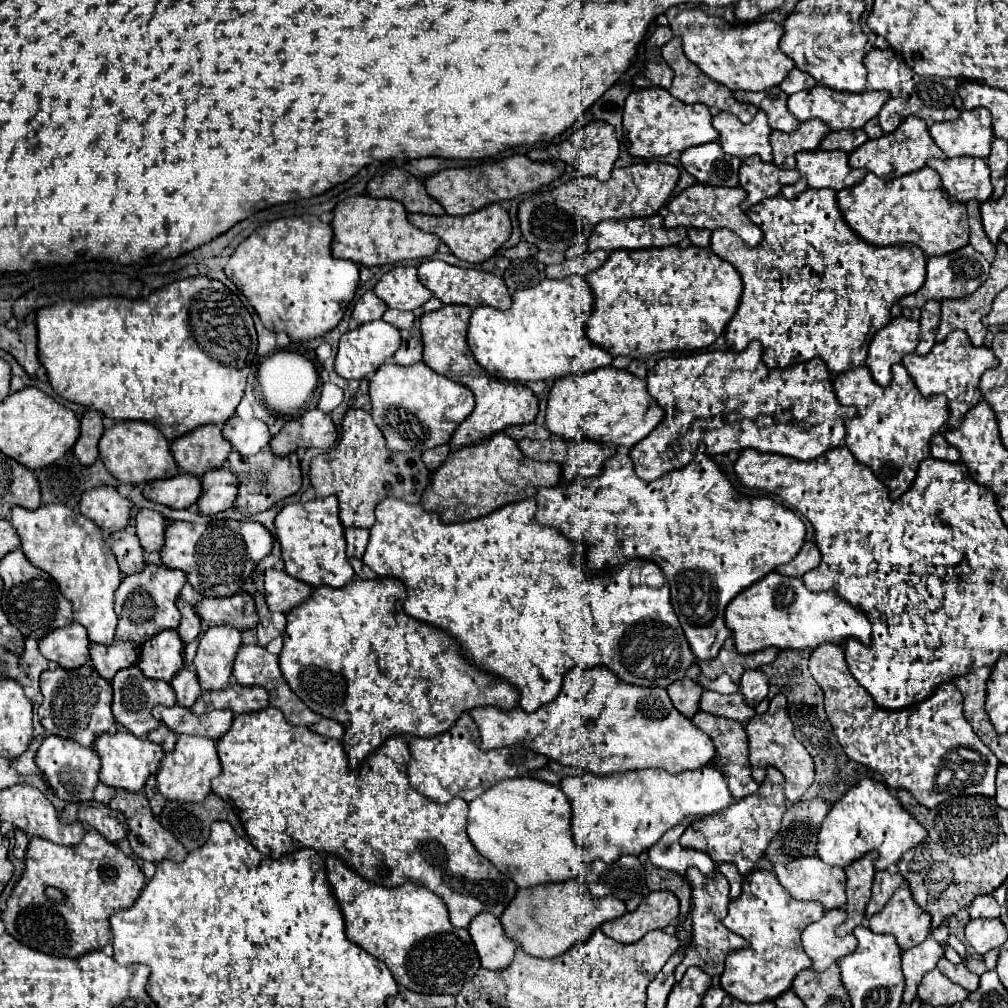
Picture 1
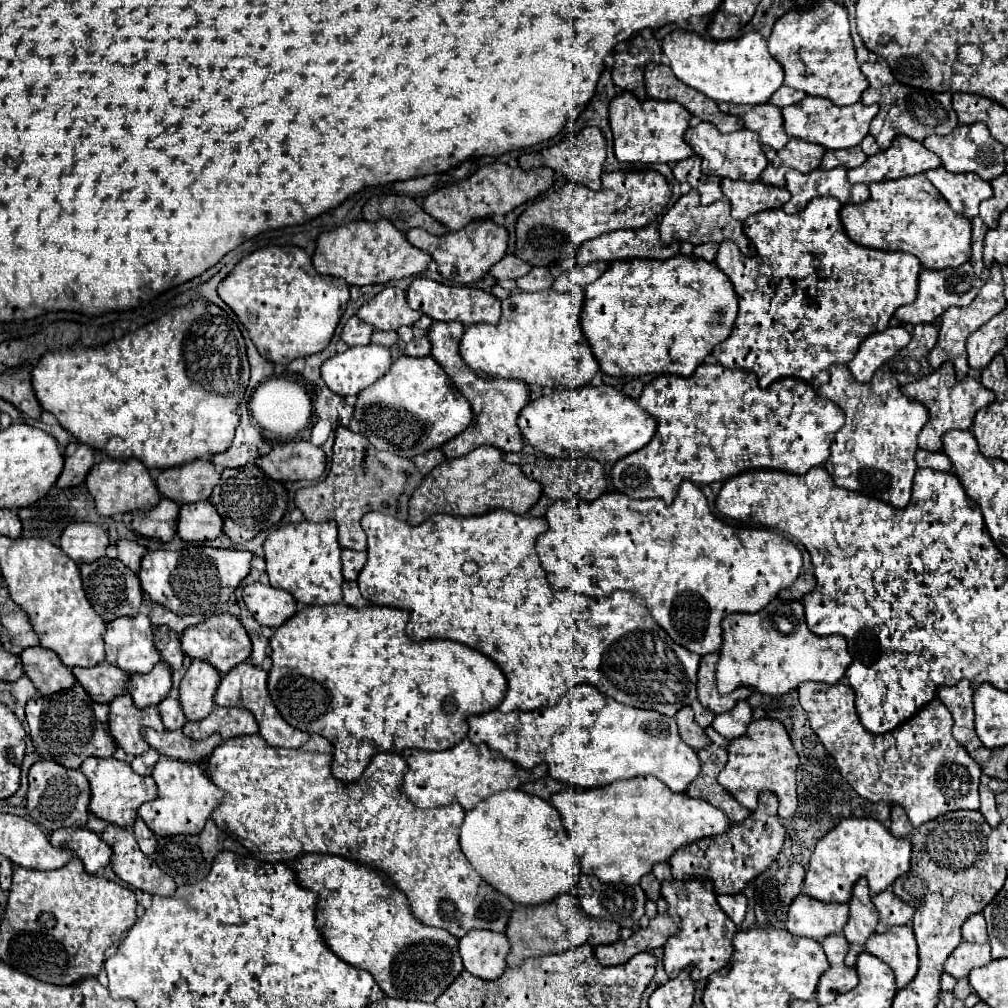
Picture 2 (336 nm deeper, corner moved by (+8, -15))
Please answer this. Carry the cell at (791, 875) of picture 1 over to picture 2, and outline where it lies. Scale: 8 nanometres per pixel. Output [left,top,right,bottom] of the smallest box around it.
[787,895,849,941]

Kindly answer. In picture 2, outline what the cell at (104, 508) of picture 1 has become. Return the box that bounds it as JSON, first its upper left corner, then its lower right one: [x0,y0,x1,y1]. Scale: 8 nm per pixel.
[61,523,109,565]

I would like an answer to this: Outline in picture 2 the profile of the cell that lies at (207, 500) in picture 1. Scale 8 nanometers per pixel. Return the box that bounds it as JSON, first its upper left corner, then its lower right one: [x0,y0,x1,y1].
[177,501,223,541]

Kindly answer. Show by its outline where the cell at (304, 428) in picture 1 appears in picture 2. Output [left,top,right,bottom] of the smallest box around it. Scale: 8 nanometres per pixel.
[257,441,325,481]

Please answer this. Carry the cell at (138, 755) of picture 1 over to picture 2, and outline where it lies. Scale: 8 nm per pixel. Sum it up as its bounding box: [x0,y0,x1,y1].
[81,757,157,829]

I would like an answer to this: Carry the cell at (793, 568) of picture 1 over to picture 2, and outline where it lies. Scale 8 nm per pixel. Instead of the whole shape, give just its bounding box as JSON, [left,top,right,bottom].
[779,573,815,601]

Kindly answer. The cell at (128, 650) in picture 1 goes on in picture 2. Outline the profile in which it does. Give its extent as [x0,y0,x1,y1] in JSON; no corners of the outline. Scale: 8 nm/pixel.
[73,661,129,703]

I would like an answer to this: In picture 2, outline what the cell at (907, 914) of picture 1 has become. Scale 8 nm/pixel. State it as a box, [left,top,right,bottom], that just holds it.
[865,925,919,989]

